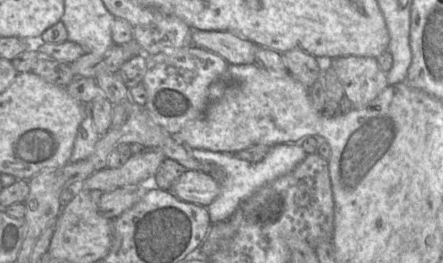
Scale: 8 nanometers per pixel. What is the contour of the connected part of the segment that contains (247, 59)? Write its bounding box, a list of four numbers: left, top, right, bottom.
[191,29,260,64]

